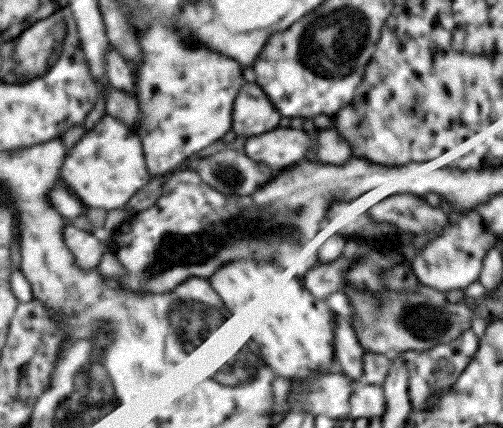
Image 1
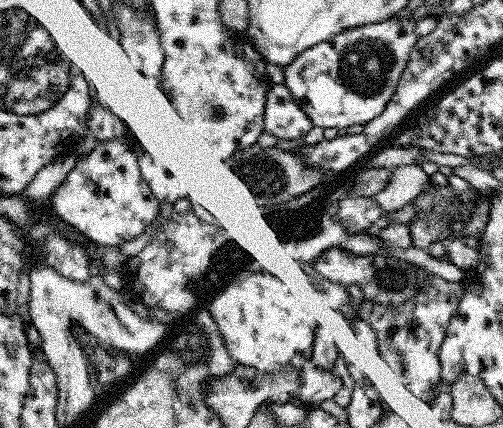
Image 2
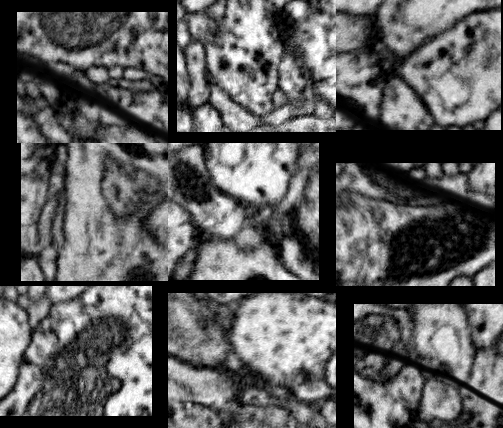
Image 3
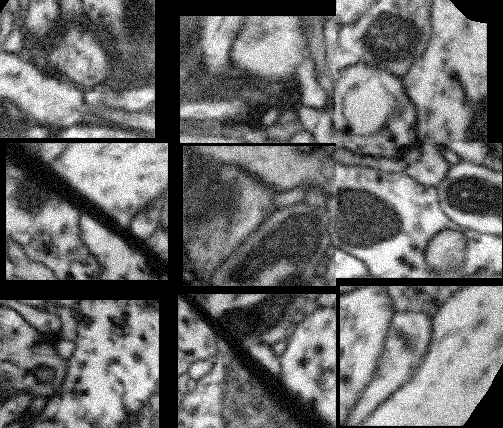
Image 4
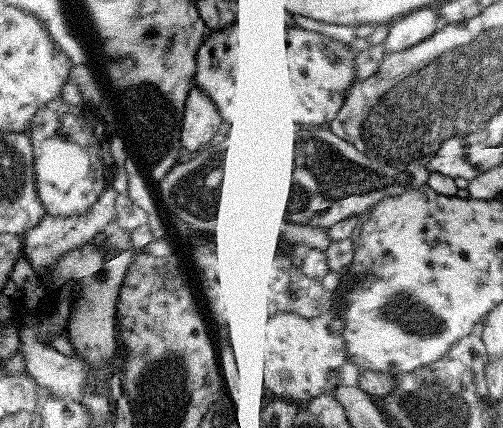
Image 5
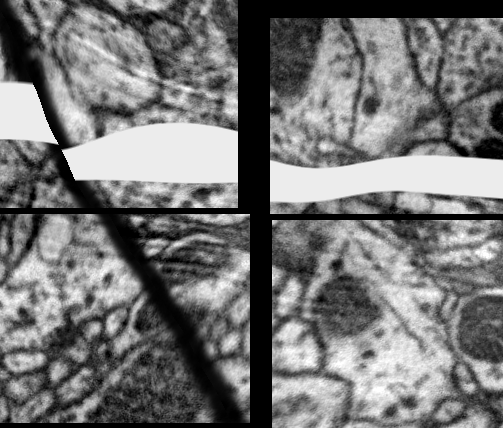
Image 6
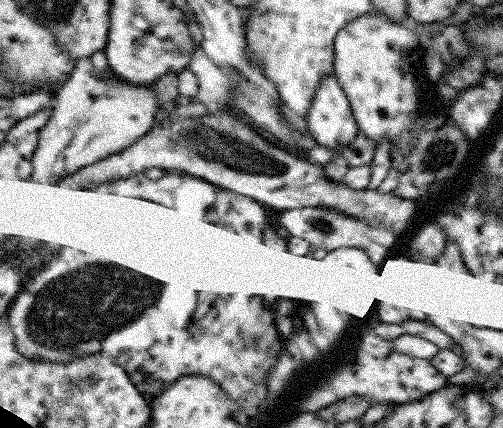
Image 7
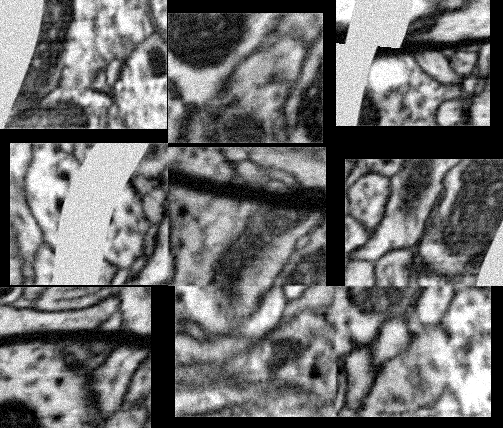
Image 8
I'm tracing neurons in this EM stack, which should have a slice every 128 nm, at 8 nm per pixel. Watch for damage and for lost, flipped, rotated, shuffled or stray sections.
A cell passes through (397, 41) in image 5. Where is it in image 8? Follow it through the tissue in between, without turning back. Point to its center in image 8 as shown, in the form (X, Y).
(361, 373)

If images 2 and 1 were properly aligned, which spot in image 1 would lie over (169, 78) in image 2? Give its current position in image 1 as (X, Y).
(135, 73)

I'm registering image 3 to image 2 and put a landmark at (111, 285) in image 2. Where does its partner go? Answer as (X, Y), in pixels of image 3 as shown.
(275, 248)

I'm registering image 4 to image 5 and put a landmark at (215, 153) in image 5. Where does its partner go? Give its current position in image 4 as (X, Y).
(312, 279)

